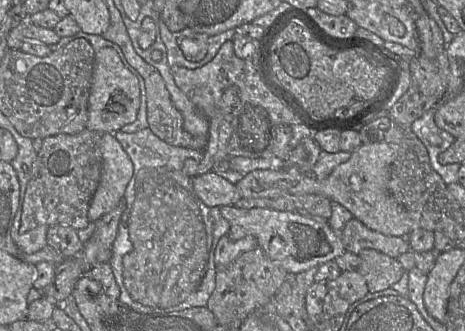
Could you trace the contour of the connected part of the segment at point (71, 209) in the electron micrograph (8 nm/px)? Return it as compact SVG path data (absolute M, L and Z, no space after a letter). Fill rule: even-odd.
M84 129L78 134L57 134L43 139L26 187L19 233L39 226L66 225L75 230L89 224L88 209L102 173L103 133Z

